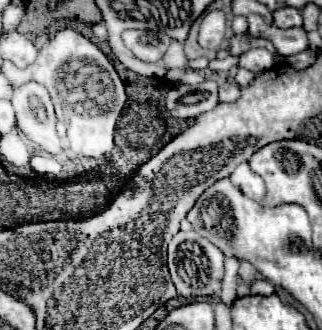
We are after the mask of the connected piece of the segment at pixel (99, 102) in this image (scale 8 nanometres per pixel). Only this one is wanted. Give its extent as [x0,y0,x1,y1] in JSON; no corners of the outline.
[28,28,126,158]

